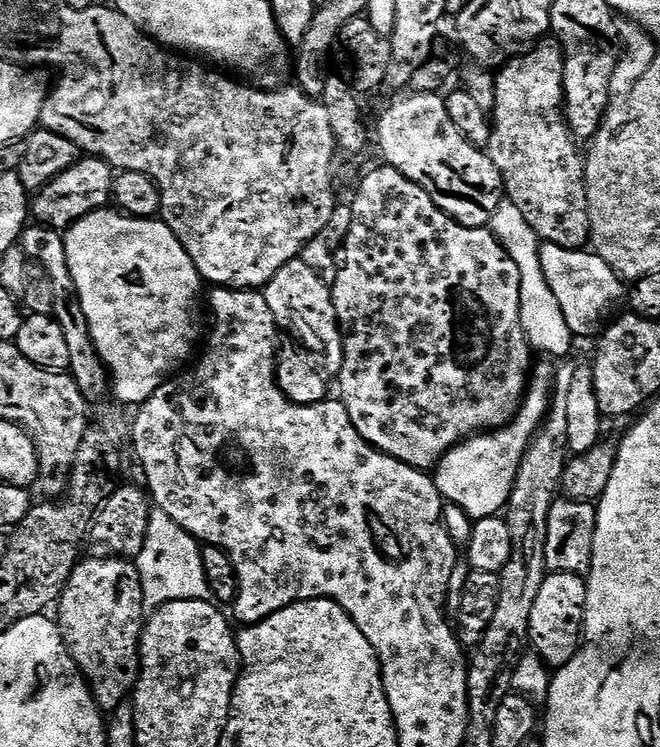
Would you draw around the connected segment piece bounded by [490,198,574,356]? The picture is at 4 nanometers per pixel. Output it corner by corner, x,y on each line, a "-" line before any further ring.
505,198
500,201
498,210
494,214
490,231
508,252
508,259
514,262
514,266
518,266
520,317
528,345
537,353
545,352
548,356
566,355
572,348
574,335
566,324
566,318
563,317
558,299
554,298
554,293
542,274
542,266
539,265
539,252
542,244
535,230
530,226
530,222
526,222
522,210
518,210
518,206
514,206
512,200

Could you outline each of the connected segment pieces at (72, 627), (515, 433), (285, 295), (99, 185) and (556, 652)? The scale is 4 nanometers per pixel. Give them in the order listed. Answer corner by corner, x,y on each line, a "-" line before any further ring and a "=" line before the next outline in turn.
99,555
76,563
54,616
72,661
96,697
96,705
101,713
111,714
136,691
136,681
140,678
140,636
144,633
146,609
139,567
128,558
=
537,363
532,369
528,391
520,401
520,410
510,423
503,428
485,430
461,440
440,459
434,469
434,479
436,489
445,501
462,508
473,521
497,515
507,505
524,451
544,423
548,409
552,407
552,383
555,380
556,372
550,365
=
297,258
286,262
286,266
282,266
282,270
278,270
274,274
274,278
270,278
270,282
262,289
262,295
266,298
266,306
270,306
270,314
274,314
277,329
284,331
285,328
288,331
285,333
291,339
319,361
325,373
339,373
344,364
344,335
341,334
340,324
336,321
336,311
334,310
329,281
321,273
310,270
310,266
306,266
306,262
=
96,156
77,159
74,166
58,174
45,188
31,197
31,219
37,224
45,224
48,228
67,230
74,222
86,218
91,212
99,212
109,207
113,179
114,169
106,161
=
549,572
542,582
542,590
538,590
538,598
530,610
528,644
549,669
564,668
579,652
584,635
587,593
588,581
578,574

